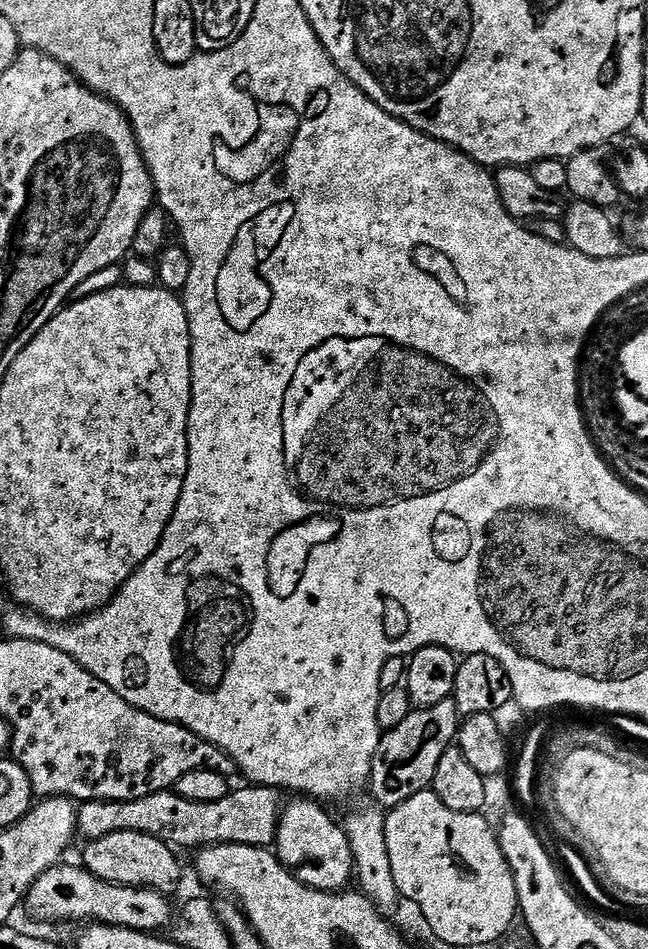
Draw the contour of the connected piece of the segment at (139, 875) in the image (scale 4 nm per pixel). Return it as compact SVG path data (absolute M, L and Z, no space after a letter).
M122 830L106 834L106 838L87 841L83 867L90 874L111 884L129 884L135 888L153 888L165 894L180 880L180 860L175 856L173 845L150 834Z

